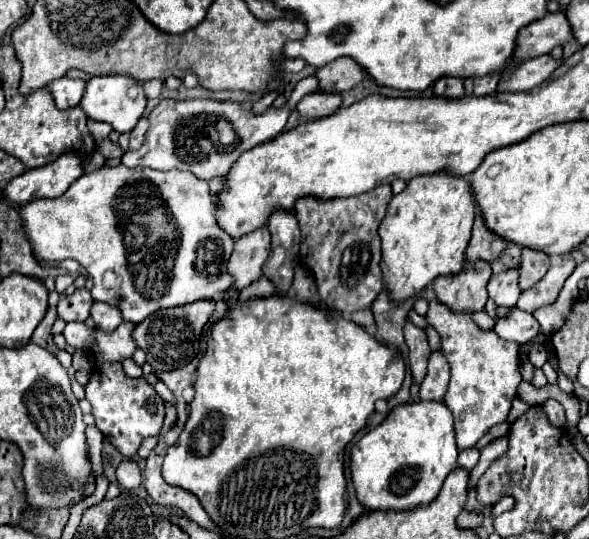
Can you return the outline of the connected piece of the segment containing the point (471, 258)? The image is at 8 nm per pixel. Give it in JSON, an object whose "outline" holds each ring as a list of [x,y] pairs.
{"outline":[[[476,206],[476,220],[472,228],[472,240],[466,248],[466,262],[468,264],[474,264],[476,260],[494,262],[502,256],[504,250],[506,250],[506,242],[500,236],[488,232],[488,228],[484,228],[480,208]]]}

